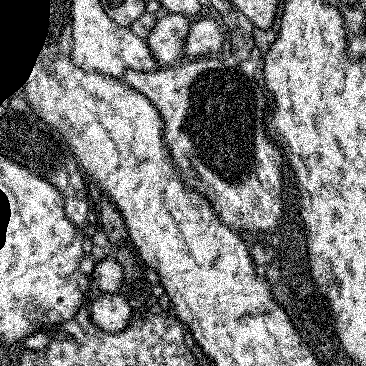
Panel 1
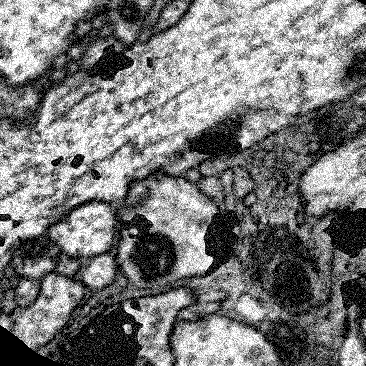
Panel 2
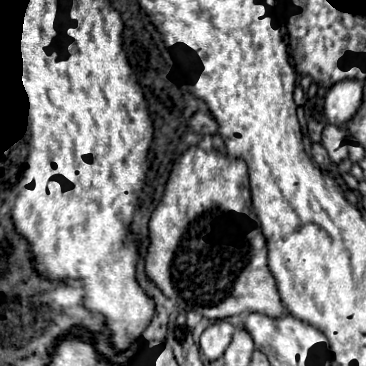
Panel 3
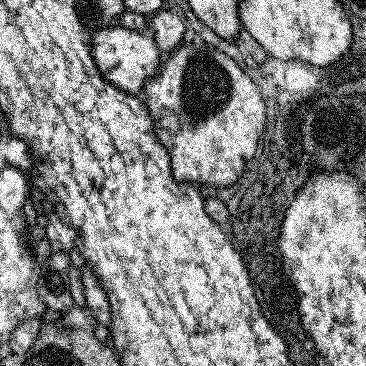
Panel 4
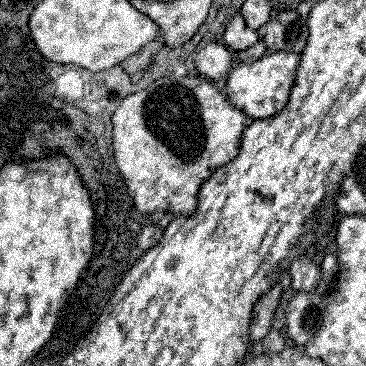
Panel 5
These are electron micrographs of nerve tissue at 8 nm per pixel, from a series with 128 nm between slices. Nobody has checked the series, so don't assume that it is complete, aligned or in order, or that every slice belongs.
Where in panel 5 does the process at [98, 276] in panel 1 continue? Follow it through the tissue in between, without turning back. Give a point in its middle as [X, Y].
[304, 275]

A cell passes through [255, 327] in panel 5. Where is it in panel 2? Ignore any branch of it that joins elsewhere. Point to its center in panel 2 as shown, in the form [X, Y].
[171, 15]

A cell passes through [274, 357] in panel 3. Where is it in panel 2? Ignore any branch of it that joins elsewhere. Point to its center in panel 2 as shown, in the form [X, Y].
[90, 230]

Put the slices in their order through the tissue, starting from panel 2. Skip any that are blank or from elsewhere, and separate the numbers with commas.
2, 4, 5, 3, 1

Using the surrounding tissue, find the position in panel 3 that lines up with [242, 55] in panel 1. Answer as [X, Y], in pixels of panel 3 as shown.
[187, 320]

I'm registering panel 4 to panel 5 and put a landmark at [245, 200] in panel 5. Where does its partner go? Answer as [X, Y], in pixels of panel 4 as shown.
[125, 172]

